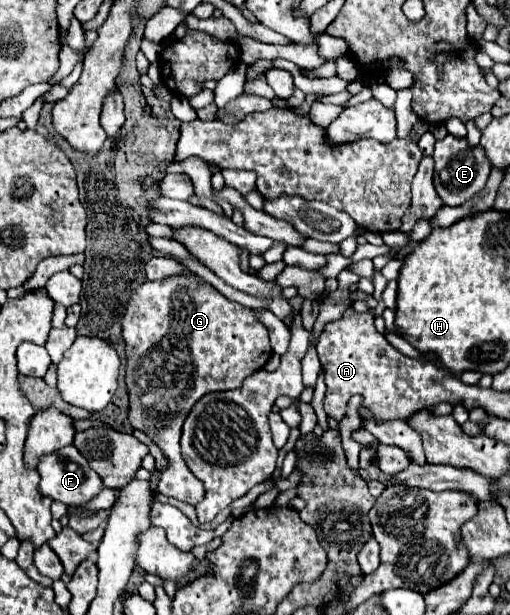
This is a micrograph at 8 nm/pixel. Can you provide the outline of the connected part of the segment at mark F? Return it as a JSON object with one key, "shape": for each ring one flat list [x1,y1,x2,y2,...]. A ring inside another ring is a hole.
{"shape":[[72,444,64,446,52,454,42,456,38,462,38,472,40,472,40,492,66,506,80,508,102,490,102,482,100,482,98,474,94,474,94,470,88,466,86,458]]}

